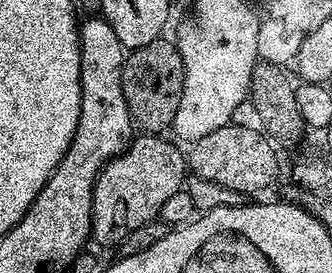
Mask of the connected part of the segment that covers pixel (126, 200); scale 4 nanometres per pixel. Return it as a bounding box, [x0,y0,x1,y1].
[90,134,188,245]

